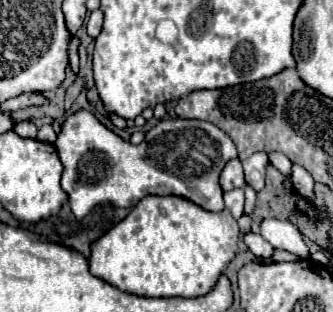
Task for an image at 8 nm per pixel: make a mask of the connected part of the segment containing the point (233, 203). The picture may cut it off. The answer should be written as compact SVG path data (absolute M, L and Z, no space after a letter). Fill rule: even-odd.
M237 188L230 191L226 191L223 194L223 200L225 207L230 210L232 216L237 220L243 213L245 204L244 189Z

